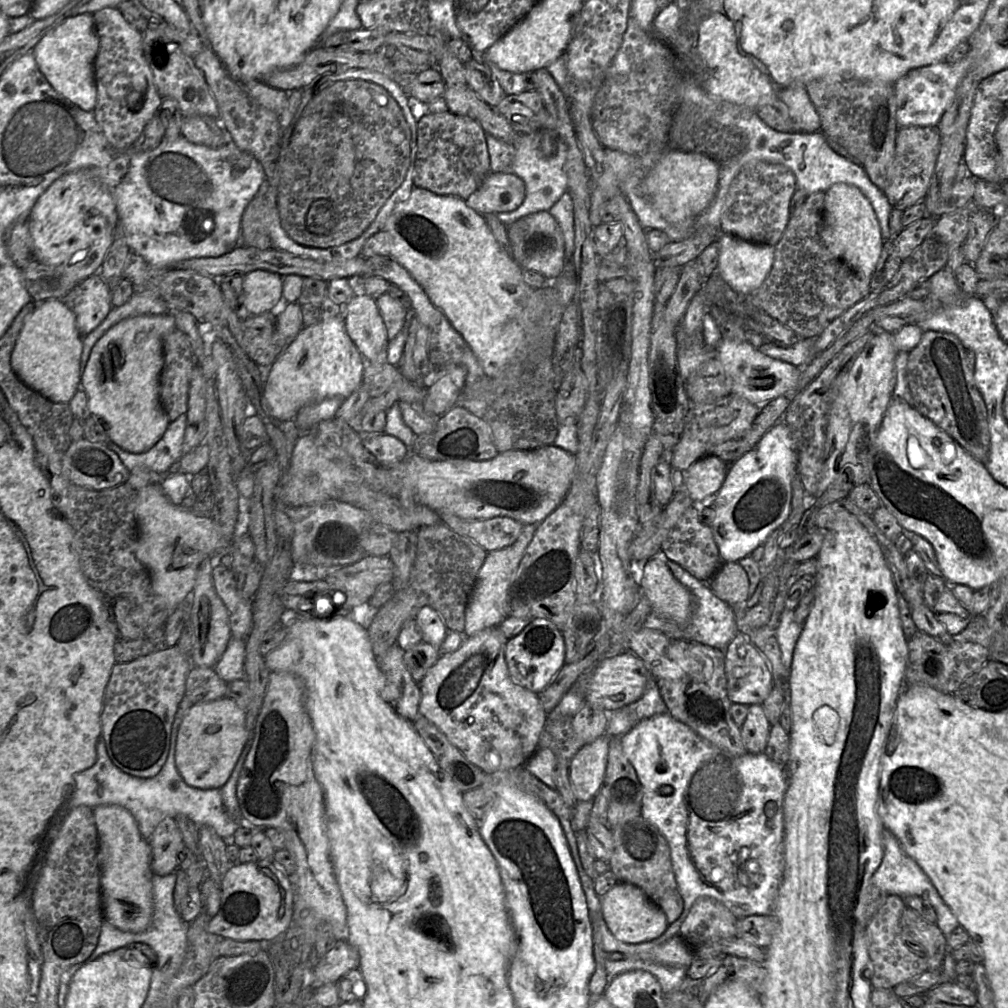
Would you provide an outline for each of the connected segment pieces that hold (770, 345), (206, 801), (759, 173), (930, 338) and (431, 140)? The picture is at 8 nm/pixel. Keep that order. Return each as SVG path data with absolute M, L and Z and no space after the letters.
M800 338L796 343L789 346L781 346L772 341L766 341L760 347L760 352L772 359L802 368L816 356L814 341L815 339Z
M184 696L172 724L167 759L161 771L151 778L134 777L116 767L108 756L101 735L96 743L96 762L92 767L75 776L75 786L67 800L67 806L85 805L91 809L110 804L122 806L133 815L142 837L147 842L150 841L155 828L162 820L167 817L174 818L177 815L184 815L198 827L207 826L224 840L230 840L239 827L239 823L225 811L221 789L198 789L191 787L185 783L176 768L175 753L179 727L185 714L192 706L191 699Z
M764 161L748 162L732 180L721 214L721 234L775 246L781 239L791 214L796 179L790 169Z
M925 331L919 344L909 353L907 380L916 410L986 466L990 454L990 434L987 408L974 380L975 364L974 353L955 335Z
M451 111L428 113L418 120L413 182L415 187L466 200L490 173L487 134L478 122Z

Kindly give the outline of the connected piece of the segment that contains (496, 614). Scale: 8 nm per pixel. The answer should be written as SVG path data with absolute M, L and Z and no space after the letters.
M525 524L517 540L510 546L487 552L486 559L479 571L476 582L470 593L465 611L465 628L463 633L467 638L483 629L498 626L506 617L506 594L508 586L524 556L527 546L532 540L536 524Z

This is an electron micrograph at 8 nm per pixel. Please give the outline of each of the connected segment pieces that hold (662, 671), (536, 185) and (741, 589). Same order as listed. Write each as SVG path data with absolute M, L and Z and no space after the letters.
M641 626L633 633L630 650L648 669L673 718L689 726L701 738L733 756L747 752L741 729L732 719L725 673L724 650L685 639L670 639L663 633Z
M543 127L534 133L534 139L528 136L514 142L514 157L509 172L518 175L526 185L526 197L519 208L511 212L496 213L498 219L509 226L516 220L538 211L550 208L567 192L568 178L564 170L568 147L559 134L551 128Z
M738 562L722 563L710 579L709 588L719 599L732 606L749 599L749 578Z

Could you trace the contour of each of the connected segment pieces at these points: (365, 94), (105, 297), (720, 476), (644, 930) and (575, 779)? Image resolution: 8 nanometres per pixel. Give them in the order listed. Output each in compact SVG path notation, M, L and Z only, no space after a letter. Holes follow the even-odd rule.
M348 79L334 82L329 87L318 92L309 102L299 119L290 142L281 151L279 158L278 209L281 223L287 234L296 242L309 247L329 248L339 246L358 238L375 220L385 202L402 184L410 165L412 132L405 113L396 98L383 86L366 79ZM352 138L355 149L355 169L350 178L345 178L335 169L334 159L337 147L342 139Z
M94 274L75 286L63 299L73 311L81 336L96 329L111 311L112 290Z
M707 455L684 471L684 488L694 502L718 493L729 469L729 463L717 456Z
M619 882L602 897L602 915L613 936L630 944L652 941L669 926L664 911L639 887L626 882Z
M603 735L593 743L583 746L570 761L570 784L578 802L593 799L600 789L607 763L609 737Z

